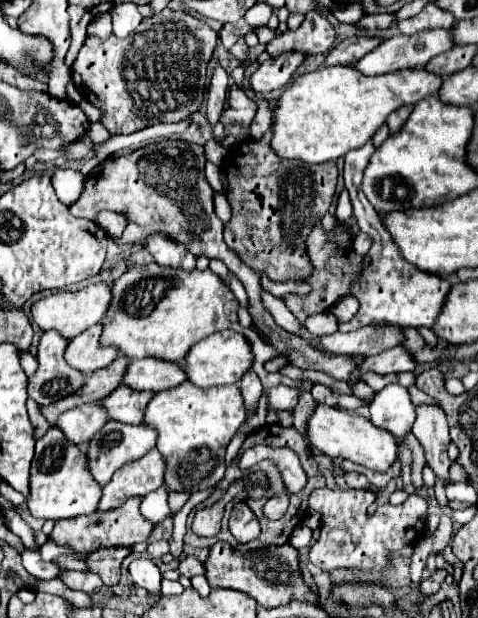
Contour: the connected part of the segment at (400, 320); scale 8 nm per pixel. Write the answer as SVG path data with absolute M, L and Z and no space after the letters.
M372 139L368 143L364 143L364 147L360 149L352 149L346 153L346 163L344 163L344 183L346 189L350 193L350 201L354 207L354 217L358 219L360 229L372 239L372 247L364 257L364 267L358 275L358 279L354 279L350 283L350 295L358 299L360 309L356 313L356 317L352 317L346 323L340 323L340 331L352 331L352 329L360 329L366 325L380 325L380 323L388 323L394 327L432 327L432 323L438 317L438 311L444 305L444 299L450 291L450 283L438 275L432 273L424 273L420 269L416 269L414 265L406 263L400 257L400 251L396 251L396 243L392 241L392 237L388 235L388 231L384 229L378 213L374 211L374 207L368 203L368 199L364 197L360 183L362 183L362 171L368 165L370 155L374 153L374 143Z

